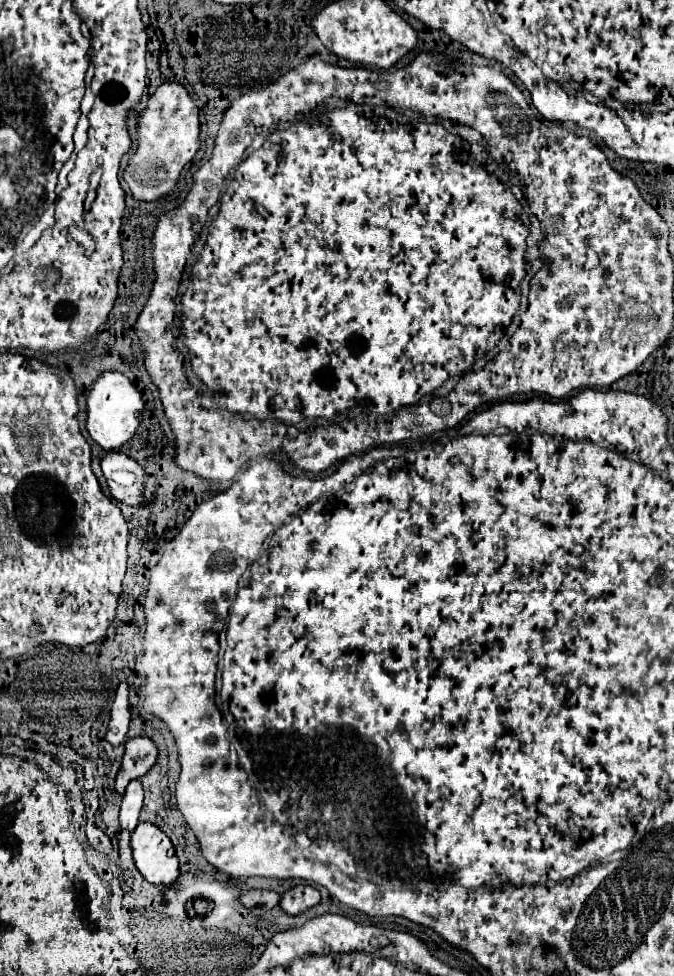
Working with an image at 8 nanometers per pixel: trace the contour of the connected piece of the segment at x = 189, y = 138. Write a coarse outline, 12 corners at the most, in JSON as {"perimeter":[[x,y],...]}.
{"perimeter":[[162,82],[124,170],[136,200],[176,188],[200,148],[198,106]]}

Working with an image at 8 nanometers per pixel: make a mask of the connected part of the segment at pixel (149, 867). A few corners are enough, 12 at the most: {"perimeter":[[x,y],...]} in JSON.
{"perimeter":[[154,824],[132,832],[134,864],[150,884],[172,884],[178,858]]}

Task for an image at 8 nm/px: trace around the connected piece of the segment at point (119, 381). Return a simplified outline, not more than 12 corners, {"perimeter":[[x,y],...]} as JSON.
{"perimeter":[[120,372],[88,392],[88,434],[120,450],[138,430],[144,402]]}

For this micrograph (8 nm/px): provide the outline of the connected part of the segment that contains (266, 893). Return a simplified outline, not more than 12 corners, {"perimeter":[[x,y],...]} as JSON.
{"perimeter":[[250,890],[240,902],[246,908],[280,904],[280,894],[270,890]]}

